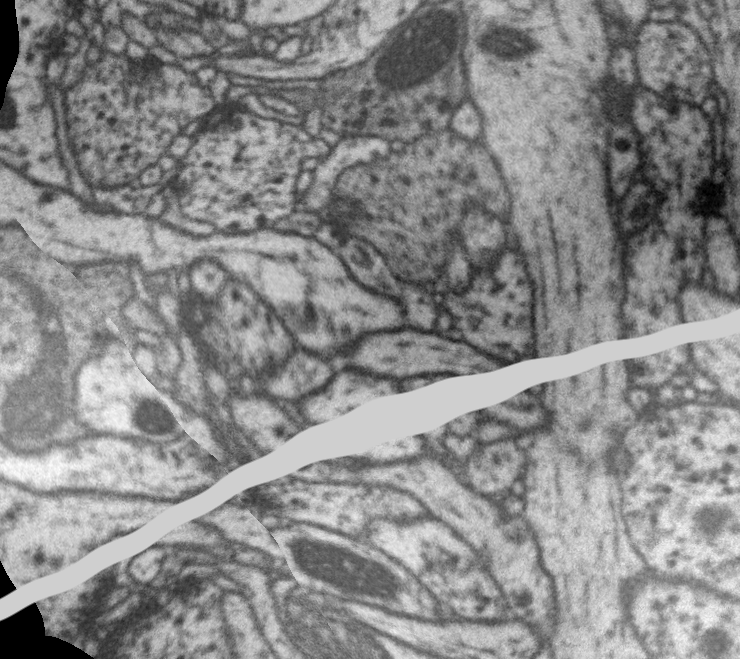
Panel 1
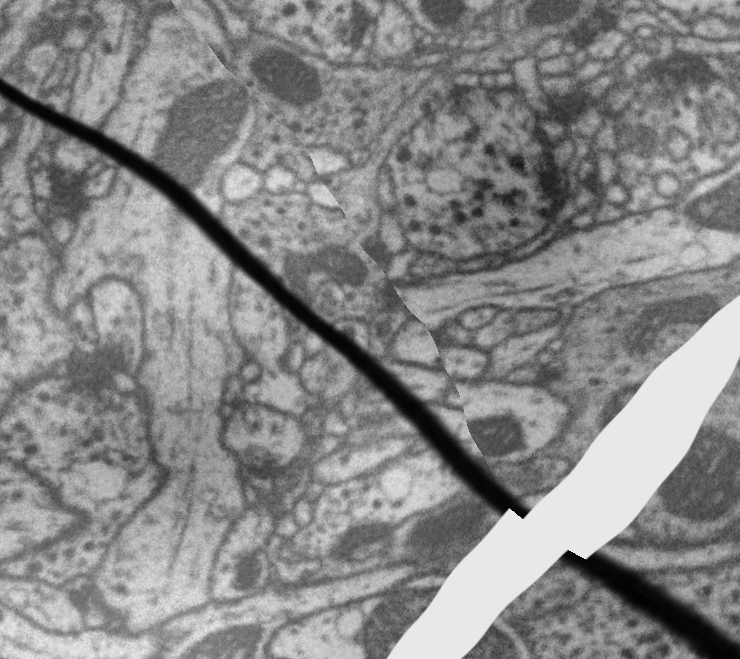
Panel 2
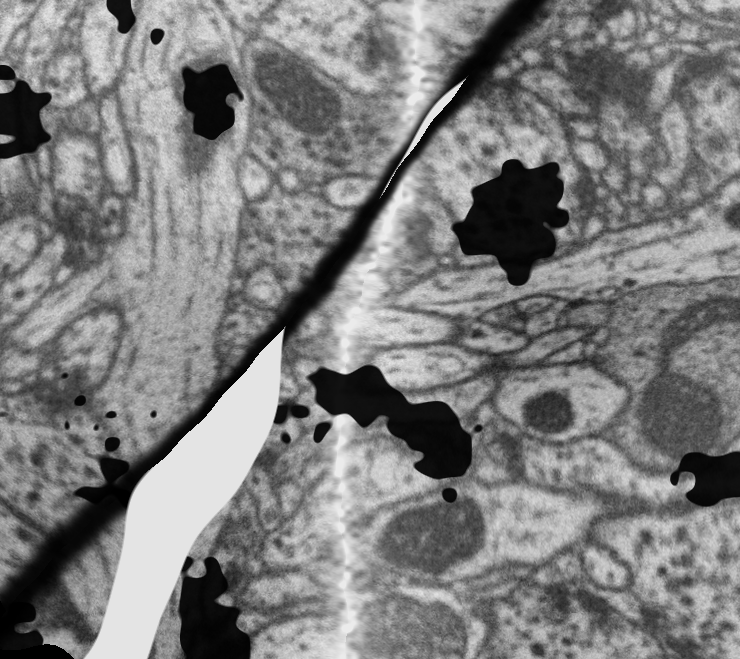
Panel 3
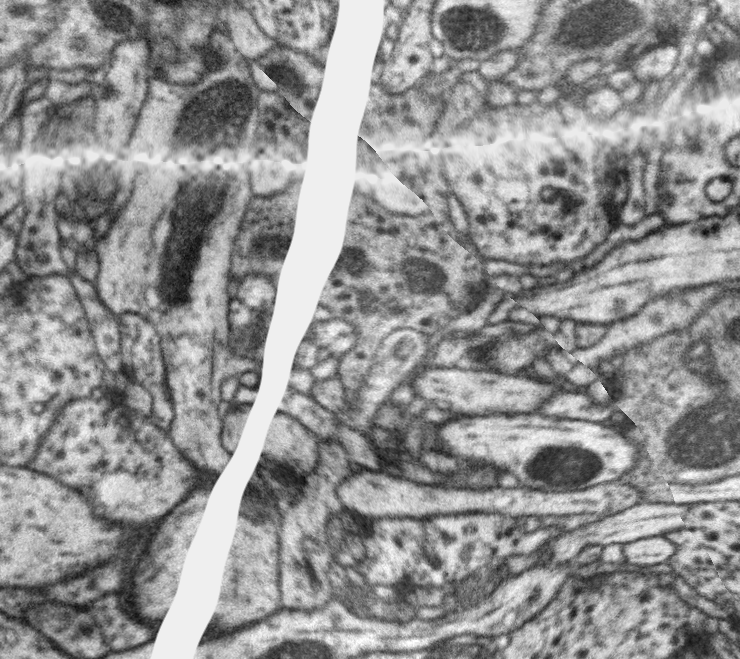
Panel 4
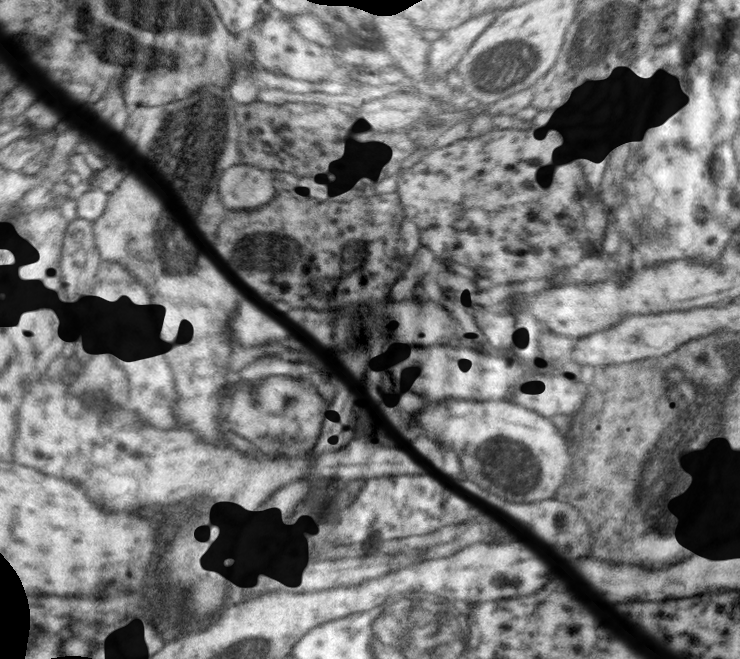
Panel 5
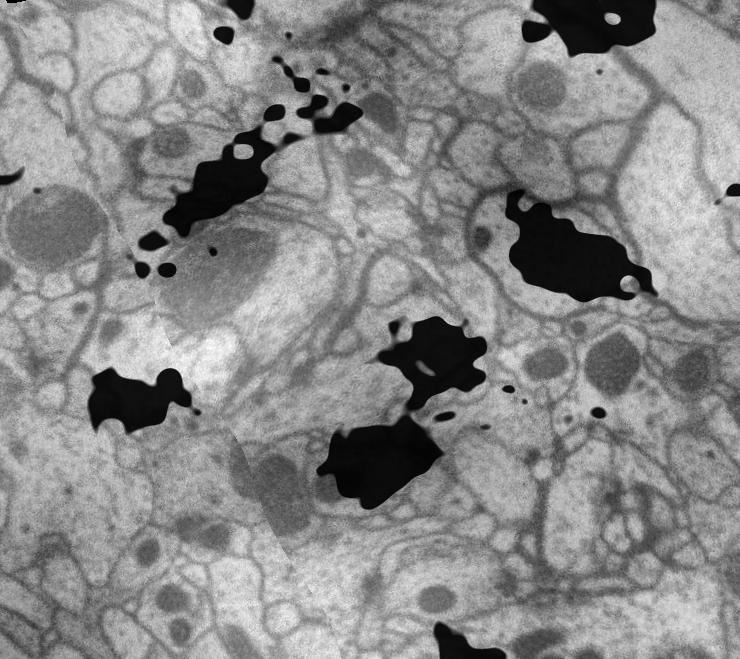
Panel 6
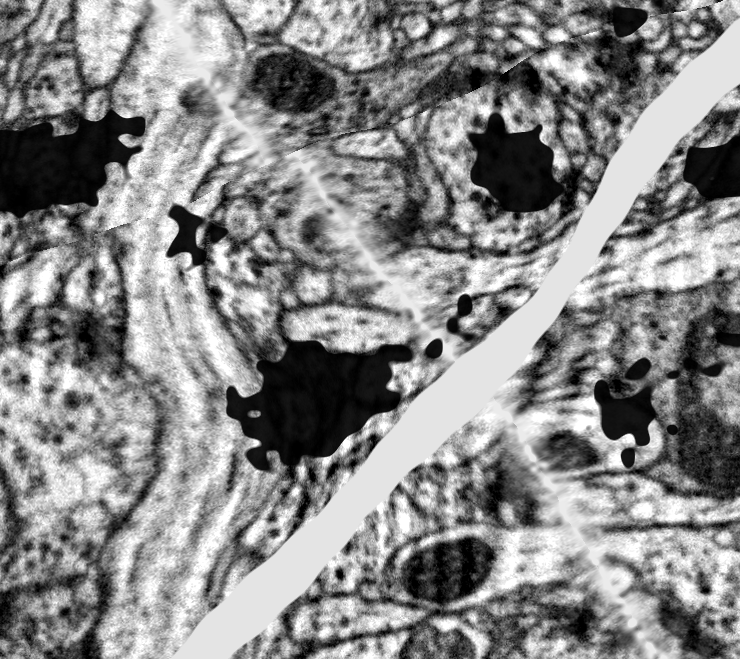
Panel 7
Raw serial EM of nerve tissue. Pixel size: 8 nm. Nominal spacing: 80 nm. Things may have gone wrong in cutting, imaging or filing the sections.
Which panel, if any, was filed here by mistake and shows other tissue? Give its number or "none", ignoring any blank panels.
6

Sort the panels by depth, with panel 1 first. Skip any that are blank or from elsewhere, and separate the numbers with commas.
1, 7, 3, 2, 4, 5

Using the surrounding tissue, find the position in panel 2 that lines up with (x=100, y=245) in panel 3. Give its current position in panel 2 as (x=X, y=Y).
(x=93, y=206)

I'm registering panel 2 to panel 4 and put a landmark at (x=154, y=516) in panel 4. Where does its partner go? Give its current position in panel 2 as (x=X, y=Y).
(x=132, y=508)

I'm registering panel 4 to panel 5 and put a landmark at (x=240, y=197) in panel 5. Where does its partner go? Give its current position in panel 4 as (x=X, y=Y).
(x=263, y=191)

